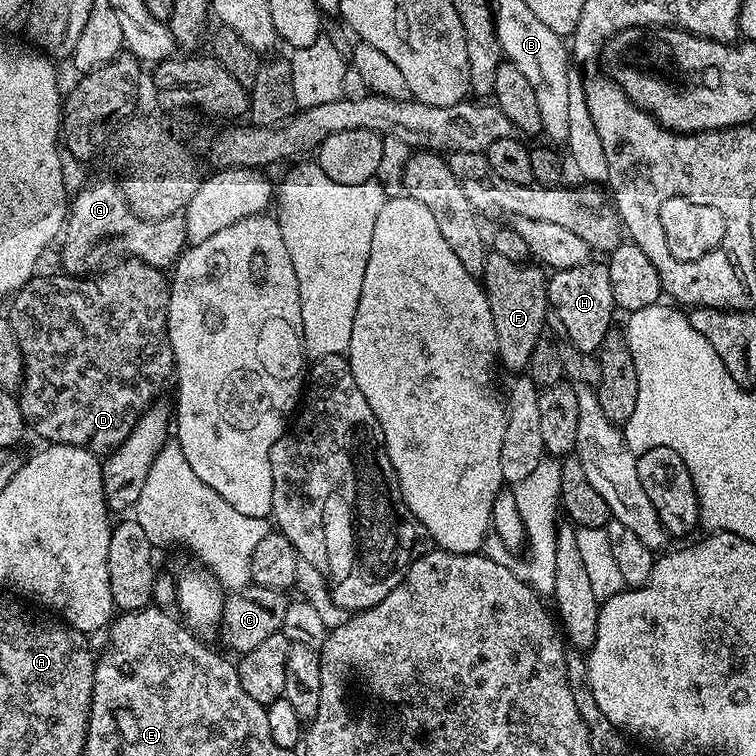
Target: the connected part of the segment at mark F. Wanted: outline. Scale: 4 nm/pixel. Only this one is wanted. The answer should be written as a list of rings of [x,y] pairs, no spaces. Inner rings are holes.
[[[489,251],[482,287],[490,302],[490,314],[494,318],[496,351],[499,359],[503,367],[505,364],[508,368],[523,369],[529,363],[535,344],[545,335],[544,319],[550,316],[545,269],[532,262],[523,264],[509,262],[502,258],[502,254]]]

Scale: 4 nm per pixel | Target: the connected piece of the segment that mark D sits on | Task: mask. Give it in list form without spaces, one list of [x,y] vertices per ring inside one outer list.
[[[133,258],[121,259],[117,268],[104,272],[101,276],[92,276],[89,280],[75,280],[75,275],[64,274],[57,280],[51,280],[48,276],[37,274],[26,281],[20,289],[11,297],[12,309],[6,312],[6,317],[12,324],[14,334],[18,334],[18,346],[22,350],[22,362],[24,363],[24,380],[18,389],[20,409],[24,415],[24,423],[29,429],[32,428],[46,440],[49,445],[65,444],[70,447],[85,448],[86,451],[95,454],[107,454],[112,452],[134,430],[138,418],[157,399],[160,387],[164,379],[171,377],[174,372],[174,361],[172,359],[172,345],[168,342],[168,294],[170,291],[170,280],[161,269],[148,265],[144,261]]]

